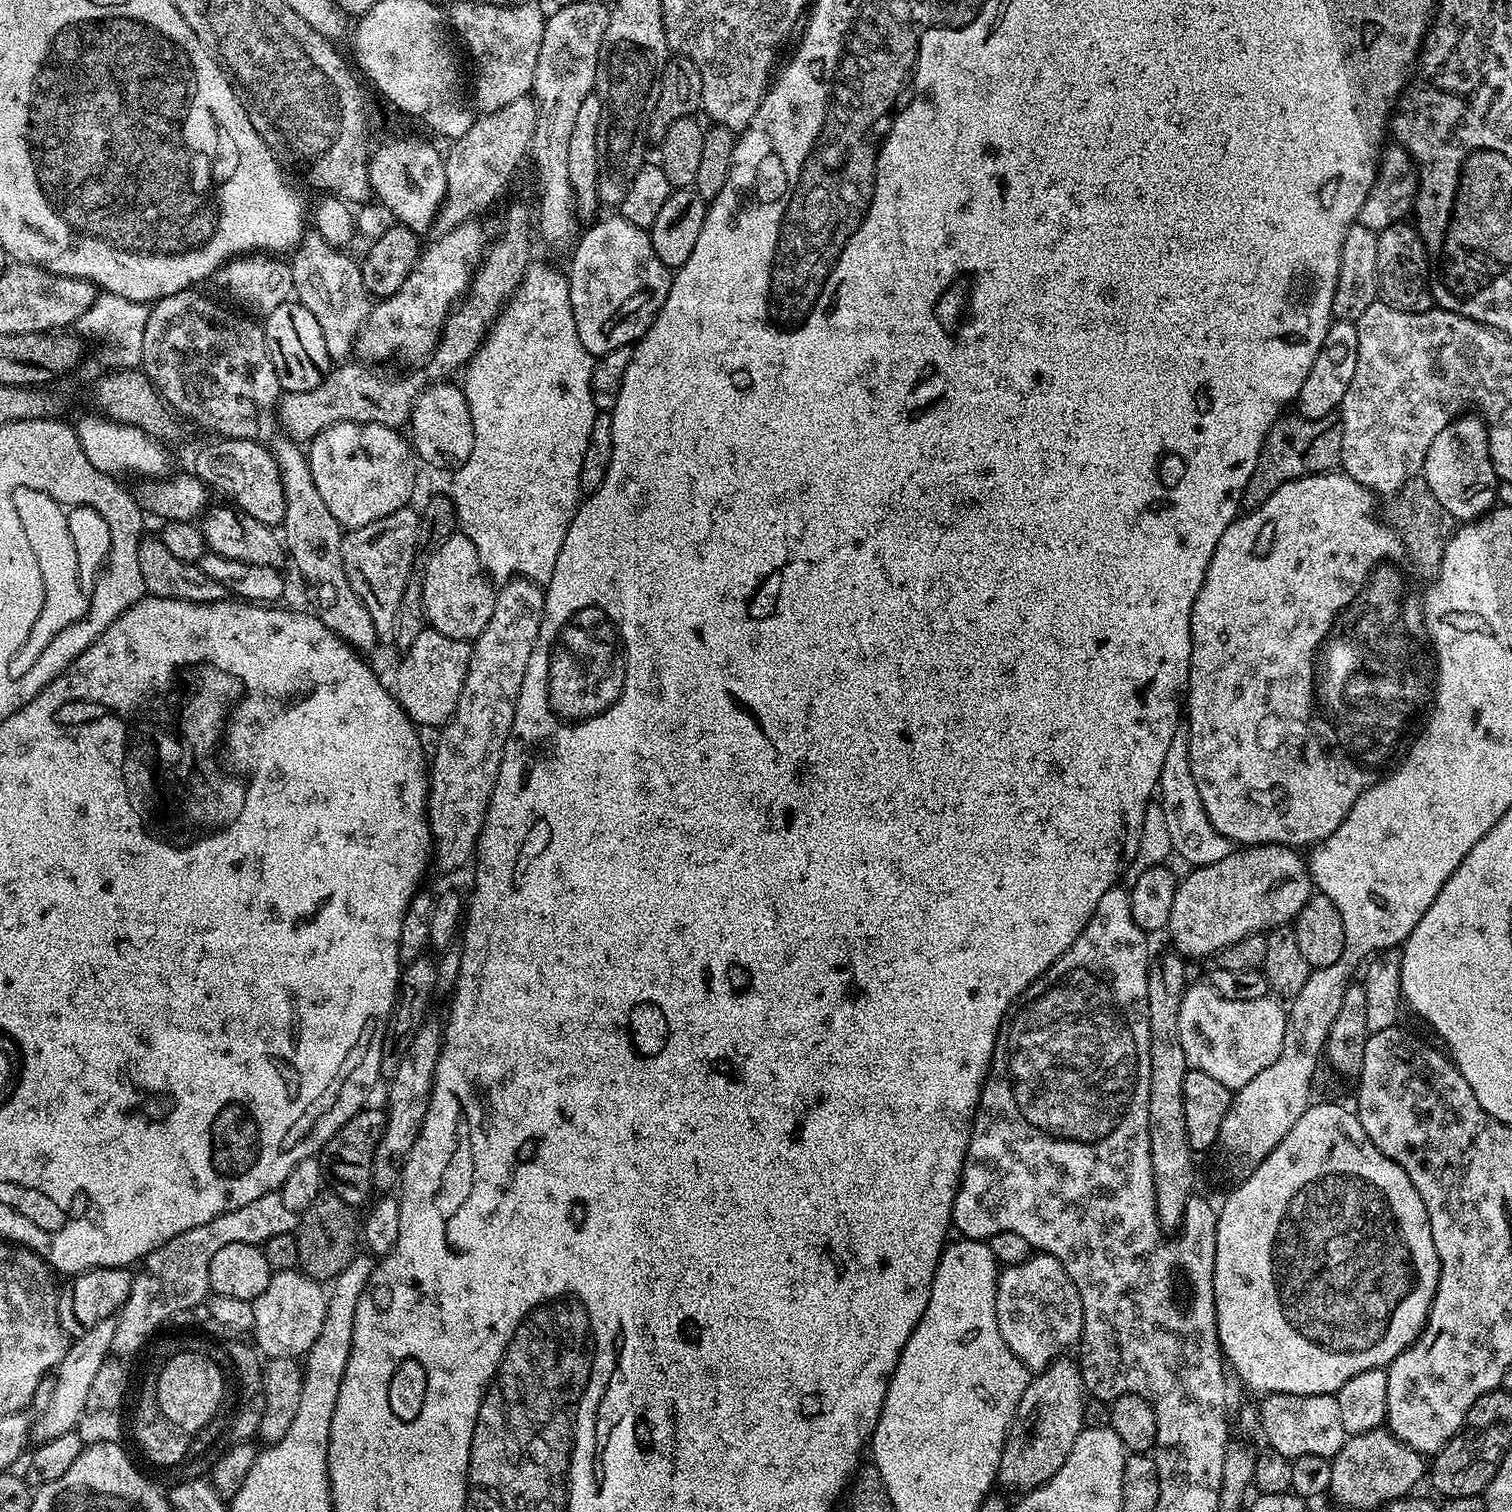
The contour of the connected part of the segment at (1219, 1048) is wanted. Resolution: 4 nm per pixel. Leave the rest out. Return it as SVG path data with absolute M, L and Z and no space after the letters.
M1189 983L1184 990L1182 1010L1178 1010L1178 1034L1182 1034L1182 1050L1186 1050L1189 1069L1210 1074L1210 1078L1222 1082L1222 1086L1230 1090L1246 1086L1255 1075L1262 1074L1282 1054L1288 1013L1285 1005L1279 1003L1283 1004L1271 995L1254 1002L1234 1002L1230 998L1222 998L1222 994L1218 994L1211 983Z

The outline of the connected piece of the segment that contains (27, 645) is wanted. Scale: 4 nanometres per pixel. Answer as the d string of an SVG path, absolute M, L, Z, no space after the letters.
M18 489L12 495L14 510L18 510L18 518L22 522L22 530L26 530L26 539L30 541L30 550L34 550L34 558L38 562L38 570L42 574L44 601L38 618L34 618L34 626L30 626L30 634L26 634L26 642L18 646L14 658L10 658L8 676L15 680L27 680L30 670L34 670L34 662L42 658L42 650L66 630L74 622L78 622L88 613L90 599L86 588L80 584L78 574L78 557L74 541L70 536L68 513L64 505L39 490Z

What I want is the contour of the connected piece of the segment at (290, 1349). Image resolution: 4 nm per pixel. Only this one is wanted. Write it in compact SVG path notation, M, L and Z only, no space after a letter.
M291 1268L290 1270L273 1272L266 1290L262 1290L262 1294L258 1294L258 1298L252 1301L252 1305L254 1306L254 1326L251 1335L256 1336L255 1347L268 1360L286 1358L287 1356L300 1358L308 1353L310 1346L314 1346L318 1334L322 1334L322 1324L326 1322L328 1310L328 1292L321 1281L312 1280L303 1272Z

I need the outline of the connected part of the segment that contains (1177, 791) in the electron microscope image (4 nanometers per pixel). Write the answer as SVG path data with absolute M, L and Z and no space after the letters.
M1177 730L1170 742L1170 750L1166 750L1166 762L1162 762L1162 774L1158 785L1158 803L1162 806L1162 814L1166 814L1166 827L1170 833L1173 853L1188 863L1188 866L1213 864L1222 862L1234 850L1231 840L1227 840L1210 822L1206 810L1202 806L1202 798L1198 794L1198 786L1194 782L1194 774L1190 774L1190 758L1188 757L1188 737Z

